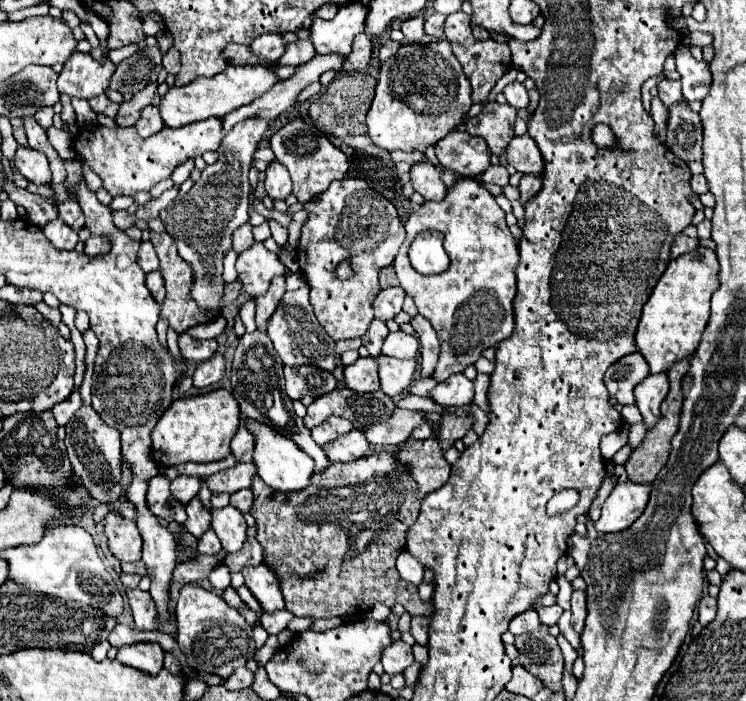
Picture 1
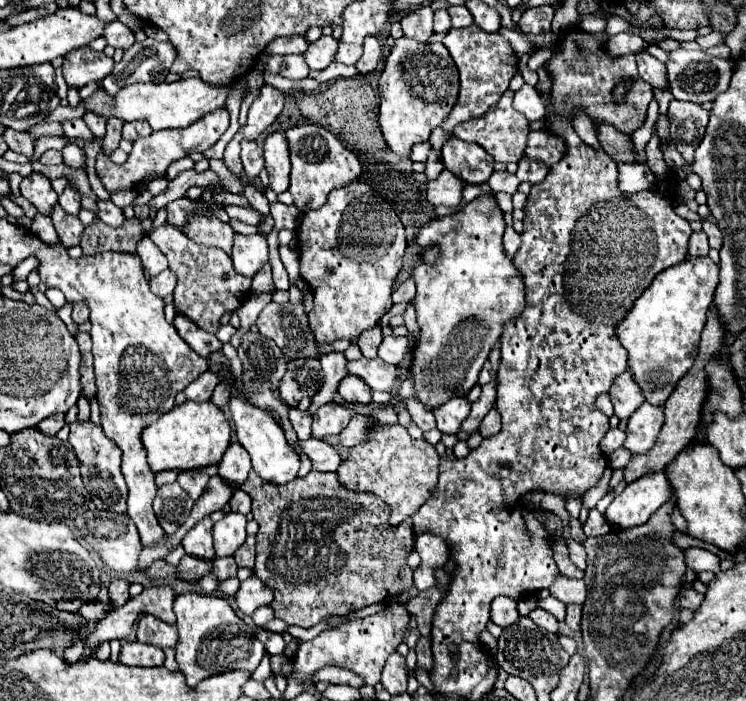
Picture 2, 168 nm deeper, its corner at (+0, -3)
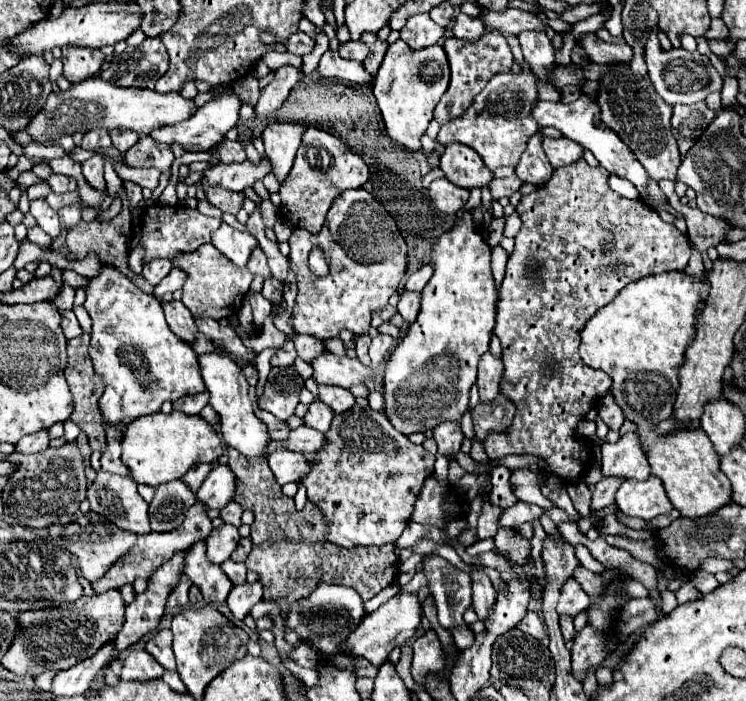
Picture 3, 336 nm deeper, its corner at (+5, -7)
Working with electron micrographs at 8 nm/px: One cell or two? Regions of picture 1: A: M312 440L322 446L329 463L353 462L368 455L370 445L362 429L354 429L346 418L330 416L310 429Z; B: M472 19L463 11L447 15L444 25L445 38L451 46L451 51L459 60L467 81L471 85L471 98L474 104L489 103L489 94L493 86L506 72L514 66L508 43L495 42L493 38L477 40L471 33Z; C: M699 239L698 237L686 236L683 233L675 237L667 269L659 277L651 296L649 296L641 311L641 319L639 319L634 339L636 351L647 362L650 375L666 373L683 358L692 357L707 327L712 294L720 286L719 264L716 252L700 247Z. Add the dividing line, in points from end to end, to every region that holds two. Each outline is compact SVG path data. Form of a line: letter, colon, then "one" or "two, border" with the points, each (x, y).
A: two, border (354, 429), (328, 441), (322, 446)
B: one
C: two, border (699, 247), (684, 253), (670, 259)

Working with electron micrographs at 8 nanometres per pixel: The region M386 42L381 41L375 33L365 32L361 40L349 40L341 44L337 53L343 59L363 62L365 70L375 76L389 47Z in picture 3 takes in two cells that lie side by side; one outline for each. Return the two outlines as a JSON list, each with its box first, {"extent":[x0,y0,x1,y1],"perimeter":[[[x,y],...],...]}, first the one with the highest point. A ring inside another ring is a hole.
[{"extent":[361,32,389,76],"perimeter":[[[369,32],[361,35],[361,41],[366,43],[366,46],[369,48],[369,55],[367,55],[366,60],[363,61],[365,70],[375,76],[382,60],[384,60],[389,44],[386,43],[387,41],[381,41],[375,33]]]},{"extent":[337,40,369,62],"perimeter":[[[349,40],[347,43],[340,45],[337,53],[339,53],[343,59],[363,62],[366,60],[366,56],[369,55],[369,48],[366,46],[366,43],[363,43],[361,40]]]}]

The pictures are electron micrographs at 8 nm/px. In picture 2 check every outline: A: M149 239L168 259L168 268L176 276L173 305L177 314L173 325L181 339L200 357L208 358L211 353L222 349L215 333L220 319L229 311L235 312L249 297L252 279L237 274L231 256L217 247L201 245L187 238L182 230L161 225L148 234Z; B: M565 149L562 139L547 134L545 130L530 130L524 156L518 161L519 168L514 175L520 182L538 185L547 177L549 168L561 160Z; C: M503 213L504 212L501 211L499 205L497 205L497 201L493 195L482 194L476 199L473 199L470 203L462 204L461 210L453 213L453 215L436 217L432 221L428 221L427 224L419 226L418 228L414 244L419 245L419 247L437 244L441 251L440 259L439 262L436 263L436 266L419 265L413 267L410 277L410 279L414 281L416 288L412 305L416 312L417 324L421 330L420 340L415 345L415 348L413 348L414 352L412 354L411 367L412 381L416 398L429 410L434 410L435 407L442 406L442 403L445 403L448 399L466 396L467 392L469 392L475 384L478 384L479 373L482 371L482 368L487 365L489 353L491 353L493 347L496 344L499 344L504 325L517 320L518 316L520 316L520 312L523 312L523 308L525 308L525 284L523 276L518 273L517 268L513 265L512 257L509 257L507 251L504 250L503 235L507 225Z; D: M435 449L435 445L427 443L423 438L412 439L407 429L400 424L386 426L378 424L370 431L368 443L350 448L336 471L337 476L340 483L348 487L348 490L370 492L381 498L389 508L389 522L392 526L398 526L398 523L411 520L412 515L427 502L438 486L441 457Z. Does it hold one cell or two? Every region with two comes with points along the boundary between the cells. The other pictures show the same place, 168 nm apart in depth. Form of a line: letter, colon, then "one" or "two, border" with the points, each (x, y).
A: two, border (177, 314), (182, 314), (202, 330), (214, 334)
B: two, border (523, 156), (528, 159), (536, 159), (548, 168)
C: one
D: one

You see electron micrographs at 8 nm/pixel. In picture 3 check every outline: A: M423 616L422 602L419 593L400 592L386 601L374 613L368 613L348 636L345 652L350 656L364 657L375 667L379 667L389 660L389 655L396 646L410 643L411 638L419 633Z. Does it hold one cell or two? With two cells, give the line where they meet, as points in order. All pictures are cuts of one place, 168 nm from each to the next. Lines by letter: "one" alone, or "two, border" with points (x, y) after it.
A: one

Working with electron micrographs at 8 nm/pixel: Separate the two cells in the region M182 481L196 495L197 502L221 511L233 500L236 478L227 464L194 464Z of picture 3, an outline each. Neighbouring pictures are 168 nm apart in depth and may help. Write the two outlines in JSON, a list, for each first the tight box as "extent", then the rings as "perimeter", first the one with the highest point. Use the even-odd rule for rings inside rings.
[{"extent":[182,463,216,494],"perimeter":[[[202,463],[194,464],[190,467],[190,470],[182,476],[182,481],[186,483],[186,486],[190,487],[190,490],[195,494],[199,491],[202,482],[206,480],[210,470],[215,467],[216,463]]]},{"extent":[195,464,236,511],"perimeter":[[[215,464],[199,491],[195,493],[197,502],[207,508],[221,511],[233,500],[236,478],[227,464]]]}]

